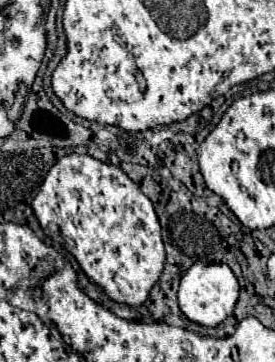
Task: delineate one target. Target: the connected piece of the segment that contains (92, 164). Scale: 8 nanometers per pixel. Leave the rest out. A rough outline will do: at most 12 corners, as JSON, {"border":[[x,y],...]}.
{"border":[[63,155],[31,207],[109,299],[141,307],[165,267],[151,199]]}

